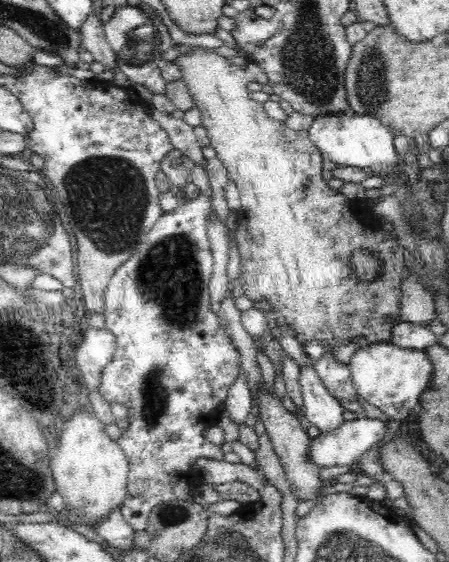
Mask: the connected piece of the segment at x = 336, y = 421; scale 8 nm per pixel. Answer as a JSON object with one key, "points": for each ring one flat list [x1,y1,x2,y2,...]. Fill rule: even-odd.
{"points":[[300,365,299,380,305,407,303,421,306,425,315,426,321,434,330,434,344,424,345,409,324,386,314,366]]}

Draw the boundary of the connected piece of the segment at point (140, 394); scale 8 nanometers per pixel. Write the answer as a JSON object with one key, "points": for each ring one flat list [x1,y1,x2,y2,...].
{"points":[[200,196,196,200,184,200,172,212,172,216,167,212,163,213,156,220,154,226,149,232,149,237,137,249,136,252,122,264,116,268,116,272,112,275,108,286,106,286,104,294,104,314,105,328,108,329,116,337,116,350,112,356,111,362,105,366,101,375,100,393,104,400,112,404,121,404,128,408,129,415,126,420,130,422,127,429,122,430,121,438,116,440,116,444,125,453,129,465,129,474,127,477,127,495,120,509,124,515,125,522,134,531,144,531,147,528,149,514,155,506,160,502,168,502,170,498,185,497,189,490,188,486,192,486,192,482,201,483,201,477,196,478,180,478,188,473,195,473,193,463,200,458,208,458,210,460,224,461,224,452,220,446,216,446,206,440,203,432,209,427,217,423,221,405,224,404,228,397,232,384,236,382,239,374,242,372,240,355,237,348,231,343,231,339,224,333,218,323,218,316,214,313,215,306,210,303,210,278,212,278,212,250,210,250,210,242,206,236,206,224,210,218,210,200]]}

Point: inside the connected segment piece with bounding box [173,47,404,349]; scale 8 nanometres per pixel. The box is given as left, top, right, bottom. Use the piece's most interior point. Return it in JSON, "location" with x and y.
{"location":[295,235]}

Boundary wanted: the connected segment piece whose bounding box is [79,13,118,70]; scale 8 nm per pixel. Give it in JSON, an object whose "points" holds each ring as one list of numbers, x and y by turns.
{"points":[[90,13,79,30,82,33,83,47,92,53,94,60,101,62,106,70,118,68,116,54,106,39,100,15]]}

